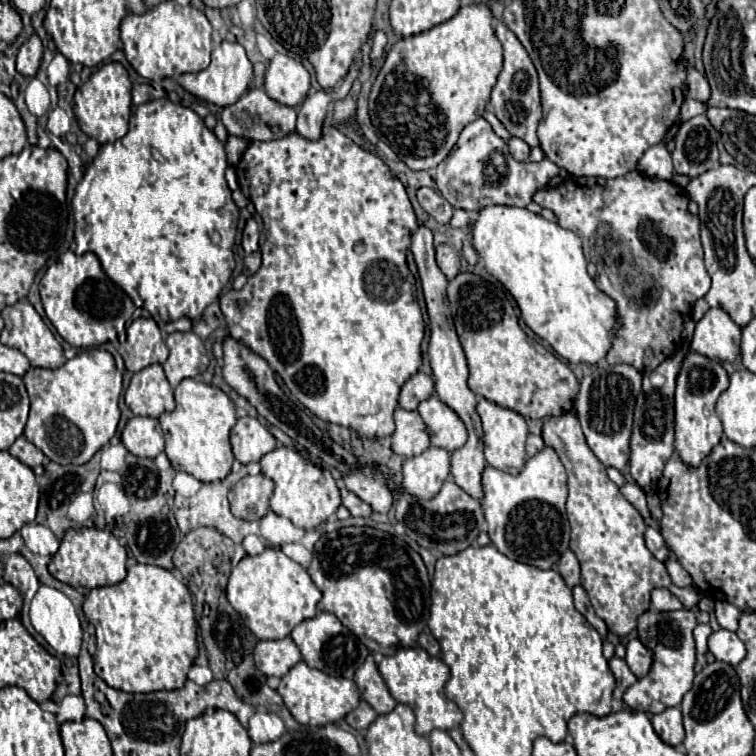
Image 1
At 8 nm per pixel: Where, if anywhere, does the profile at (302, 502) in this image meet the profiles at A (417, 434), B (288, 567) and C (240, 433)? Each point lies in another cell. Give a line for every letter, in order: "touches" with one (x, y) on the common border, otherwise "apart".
A: apart
B: apart
C: touches (267, 453)

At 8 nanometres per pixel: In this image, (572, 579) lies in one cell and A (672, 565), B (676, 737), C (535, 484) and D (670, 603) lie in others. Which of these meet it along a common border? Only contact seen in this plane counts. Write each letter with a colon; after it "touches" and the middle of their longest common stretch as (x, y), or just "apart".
A: apart
B: apart
C: touches (560, 557)
D: apart

